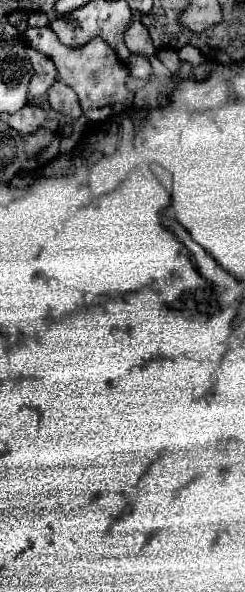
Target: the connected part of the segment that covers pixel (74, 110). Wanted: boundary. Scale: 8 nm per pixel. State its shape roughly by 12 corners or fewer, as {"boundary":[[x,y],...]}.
{"boundary":[[55,82],[49,106],[73,120],[81,118],[79,98],[73,88]]}

